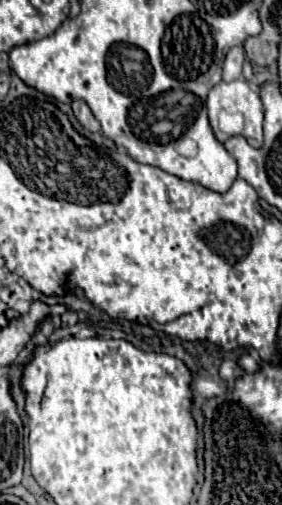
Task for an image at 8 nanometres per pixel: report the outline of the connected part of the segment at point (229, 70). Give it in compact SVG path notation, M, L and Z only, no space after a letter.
M235 46L227 52L223 60L223 80L235 80L243 76L243 62L245 62L245 50L243 46Z

